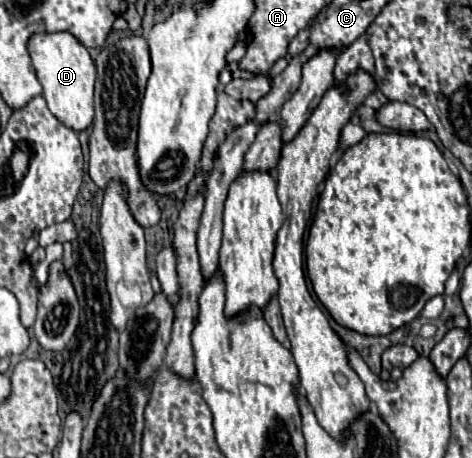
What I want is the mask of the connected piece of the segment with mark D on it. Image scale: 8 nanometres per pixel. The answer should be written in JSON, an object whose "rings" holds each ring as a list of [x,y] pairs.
{"rings":[[[43,32],[33,34],[27,42],[27,50],[43,86],[43,98],[49,110],[69,128],[85,130],[93,120],[93,84],[95,64],[87,48],[69,32]]]}

